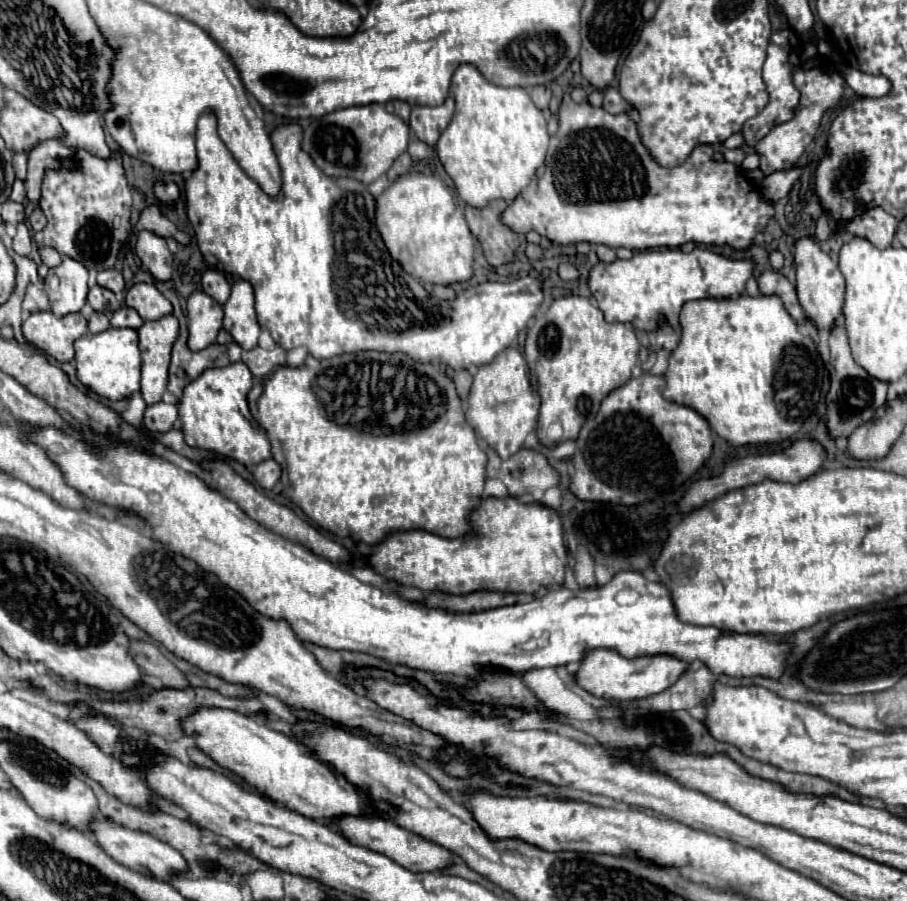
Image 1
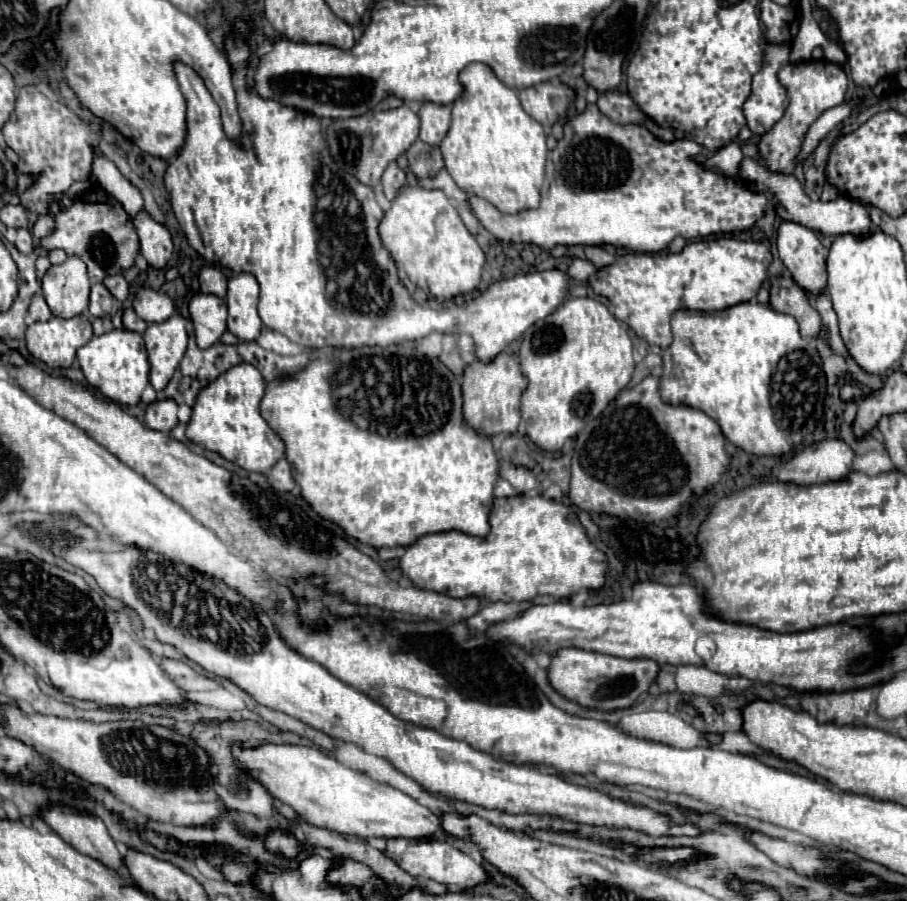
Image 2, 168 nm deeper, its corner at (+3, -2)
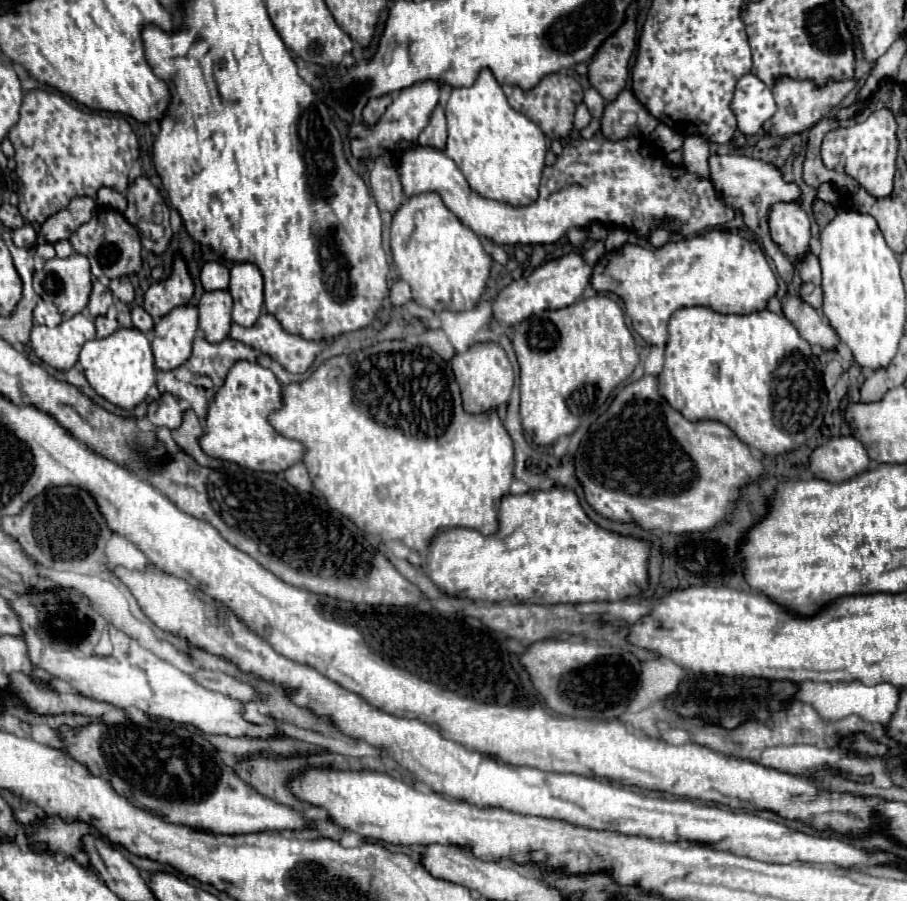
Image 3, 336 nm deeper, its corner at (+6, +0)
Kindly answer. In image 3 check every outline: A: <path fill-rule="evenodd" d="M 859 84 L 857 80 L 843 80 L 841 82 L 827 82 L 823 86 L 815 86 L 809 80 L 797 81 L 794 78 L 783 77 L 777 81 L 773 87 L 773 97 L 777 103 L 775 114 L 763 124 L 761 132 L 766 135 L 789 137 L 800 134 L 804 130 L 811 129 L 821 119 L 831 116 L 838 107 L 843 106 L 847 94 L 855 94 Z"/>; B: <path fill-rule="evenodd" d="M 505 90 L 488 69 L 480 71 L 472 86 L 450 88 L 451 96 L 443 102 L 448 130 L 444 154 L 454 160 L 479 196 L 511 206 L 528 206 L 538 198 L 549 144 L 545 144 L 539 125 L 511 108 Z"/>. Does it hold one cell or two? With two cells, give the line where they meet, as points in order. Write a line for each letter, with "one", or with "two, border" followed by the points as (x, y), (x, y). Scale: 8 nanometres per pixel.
A: one
B: one

